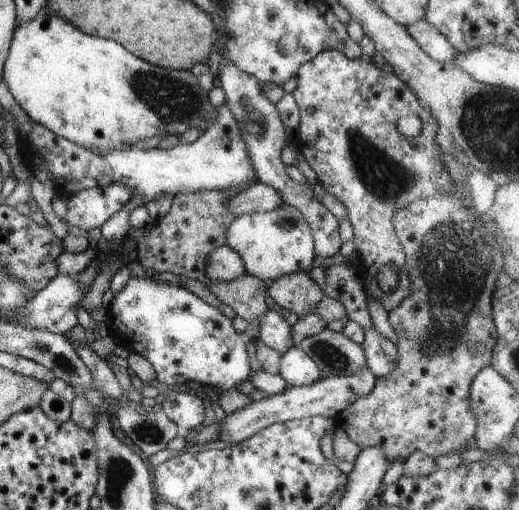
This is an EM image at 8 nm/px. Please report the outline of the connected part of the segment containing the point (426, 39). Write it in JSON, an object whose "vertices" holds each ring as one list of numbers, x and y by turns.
{"vertices":[[426,19,409,25,409,27,406,27,406,31,409,31,409,35,421,45,421,49,431,59,441,63,453,63,457,49,453,47,452,43,449,43,449,39,445,35]]}

